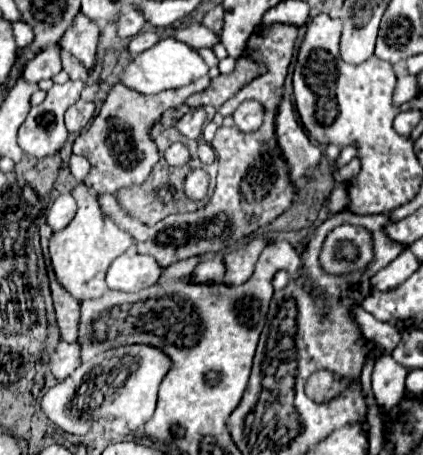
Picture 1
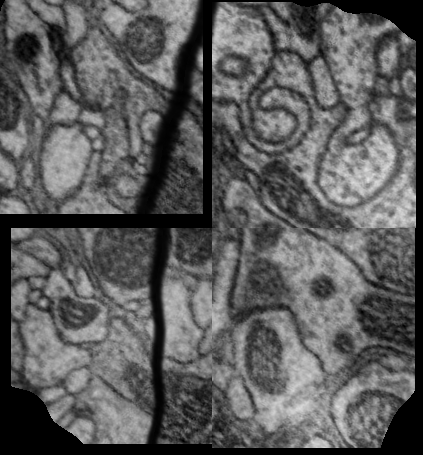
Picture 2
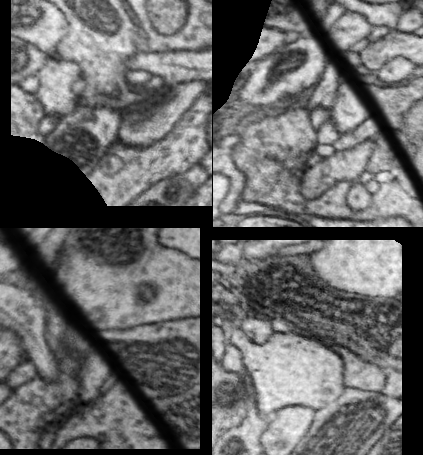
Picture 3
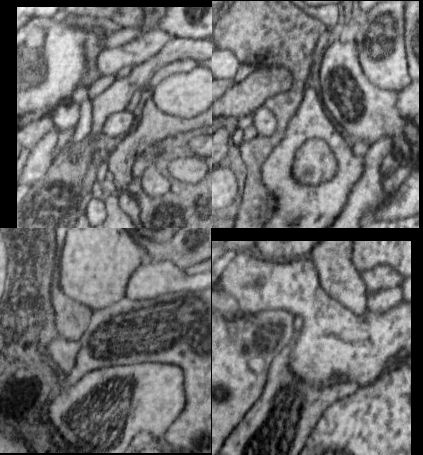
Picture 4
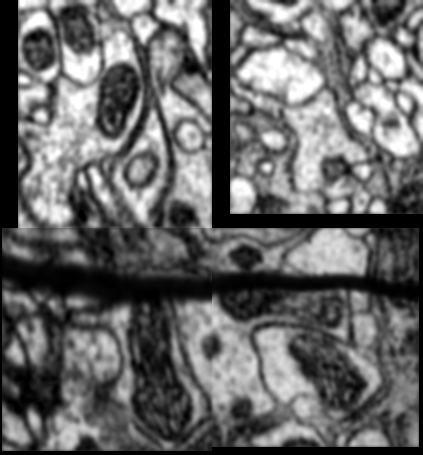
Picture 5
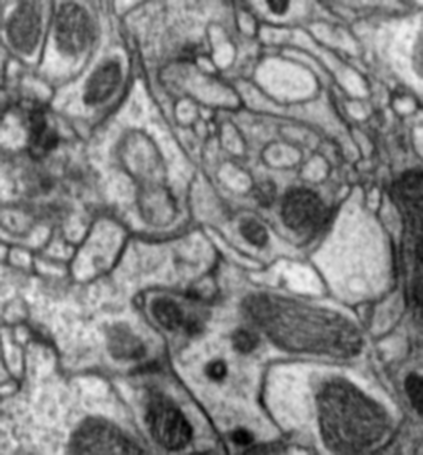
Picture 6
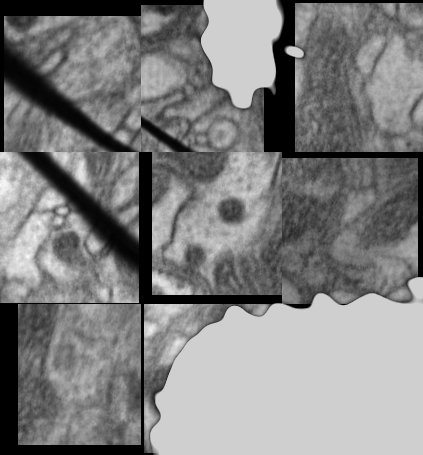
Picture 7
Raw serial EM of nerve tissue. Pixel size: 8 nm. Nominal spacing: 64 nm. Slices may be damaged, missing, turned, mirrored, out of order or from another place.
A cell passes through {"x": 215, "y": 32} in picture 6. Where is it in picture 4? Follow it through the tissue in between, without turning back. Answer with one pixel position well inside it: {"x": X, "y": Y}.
{"x": 223, "y": 64}

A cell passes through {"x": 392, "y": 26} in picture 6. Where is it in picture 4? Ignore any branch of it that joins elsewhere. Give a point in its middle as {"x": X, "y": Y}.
{"x": 33, "y": 71}

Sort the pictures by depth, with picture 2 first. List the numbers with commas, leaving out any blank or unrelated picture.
2, 7, 1, 5, 3, 4, 6

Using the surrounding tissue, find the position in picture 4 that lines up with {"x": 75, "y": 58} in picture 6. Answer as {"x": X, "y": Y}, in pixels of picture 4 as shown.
{"x": 375, "y": 70}

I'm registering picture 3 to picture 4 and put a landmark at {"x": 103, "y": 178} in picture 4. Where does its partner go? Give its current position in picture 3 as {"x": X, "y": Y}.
{"x": 223, "y": 314}

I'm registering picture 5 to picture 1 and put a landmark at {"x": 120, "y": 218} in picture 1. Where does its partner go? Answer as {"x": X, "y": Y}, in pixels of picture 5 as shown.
{"x": 294, "y": 234}

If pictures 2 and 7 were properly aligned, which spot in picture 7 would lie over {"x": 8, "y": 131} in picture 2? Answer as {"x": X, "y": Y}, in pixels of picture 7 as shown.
{"x": 160, "y": 12}

